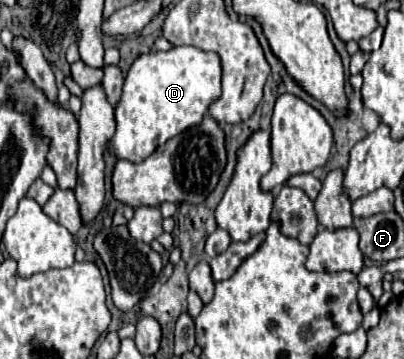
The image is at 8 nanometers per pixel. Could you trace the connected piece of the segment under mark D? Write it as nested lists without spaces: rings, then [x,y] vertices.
[[[192,45],[138,55],[128,69],[122,97],[114,109],[116,133],[108,147],[118,159],[142,163],[156,147],[202,121],[208,105],[222,93],[220,77],[220,57]]]

